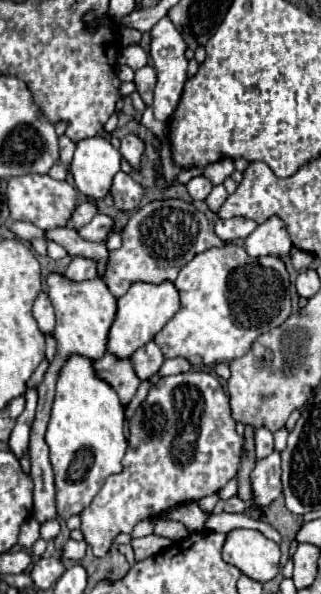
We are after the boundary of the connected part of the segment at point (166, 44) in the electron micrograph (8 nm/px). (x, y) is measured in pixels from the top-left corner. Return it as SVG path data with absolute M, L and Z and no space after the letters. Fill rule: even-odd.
M164 16L152 30L150 30L150 57L154 60L154 68L156 68L156 74L158 74L158 82L156 82L156 88L154 88L154 116L156 120L160 122L166 122L172 112L176 110L178 106L178 100L180 100L180 94L182 94L182 86L186 82L186 66L188 66L188 60L184 56L186 52L186 42L182 38L182 34L176 30L176 26L172 24L172 20L168 16Z

